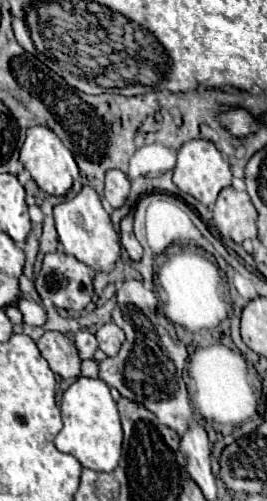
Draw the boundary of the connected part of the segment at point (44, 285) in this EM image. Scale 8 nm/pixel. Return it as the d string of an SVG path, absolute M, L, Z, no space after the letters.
M57 250L45 254L35 278L35 288L41 300L49 300L57 308L79 312L93 298L93 272L73 256Z

